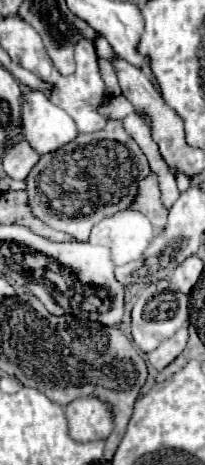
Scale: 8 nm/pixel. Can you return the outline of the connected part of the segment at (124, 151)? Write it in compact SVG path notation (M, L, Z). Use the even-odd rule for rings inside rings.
M109 120L103 130L79 134L63 148L41 156L25 178L27 206L49 228L85 242L99 220L123 212L135 202L139 180L149 174L149 162L139 144L123 130L119 120Z

